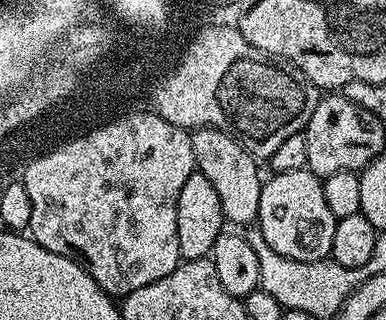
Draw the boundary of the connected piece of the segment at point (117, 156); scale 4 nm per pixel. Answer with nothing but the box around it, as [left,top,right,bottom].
[22,111,197,298]

